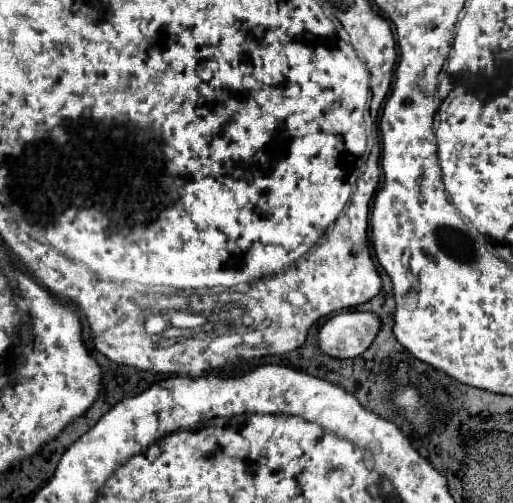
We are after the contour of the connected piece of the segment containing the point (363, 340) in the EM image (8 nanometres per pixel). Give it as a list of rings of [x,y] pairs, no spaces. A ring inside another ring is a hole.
[[[348,311],[330,317],[318,329],[318,347],[330,357],[358,357],[374,341],[380,321],[374,313]]]

